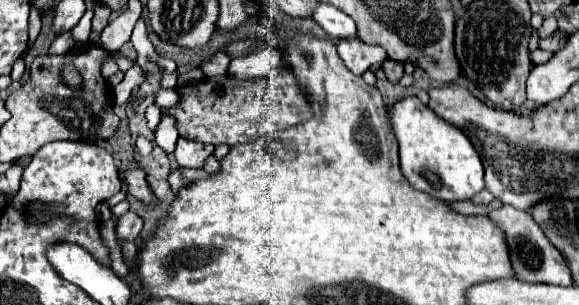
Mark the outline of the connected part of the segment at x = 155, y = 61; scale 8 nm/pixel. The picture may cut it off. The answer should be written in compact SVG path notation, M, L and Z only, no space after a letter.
M145 19L138 20L131 36L131 42L134 43L134 49L138 53L136 63L142 67L144 75L166 75L166 73L174 73L177 64L173 59L164 59L162 55L156 53L156 49L152 47L152 43L147 36L148 26Z

